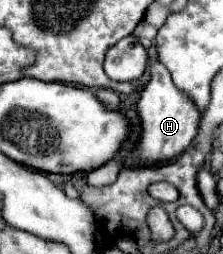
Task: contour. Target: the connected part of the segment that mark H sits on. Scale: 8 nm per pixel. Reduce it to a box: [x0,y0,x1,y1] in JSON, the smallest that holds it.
[134,59,200,165]

